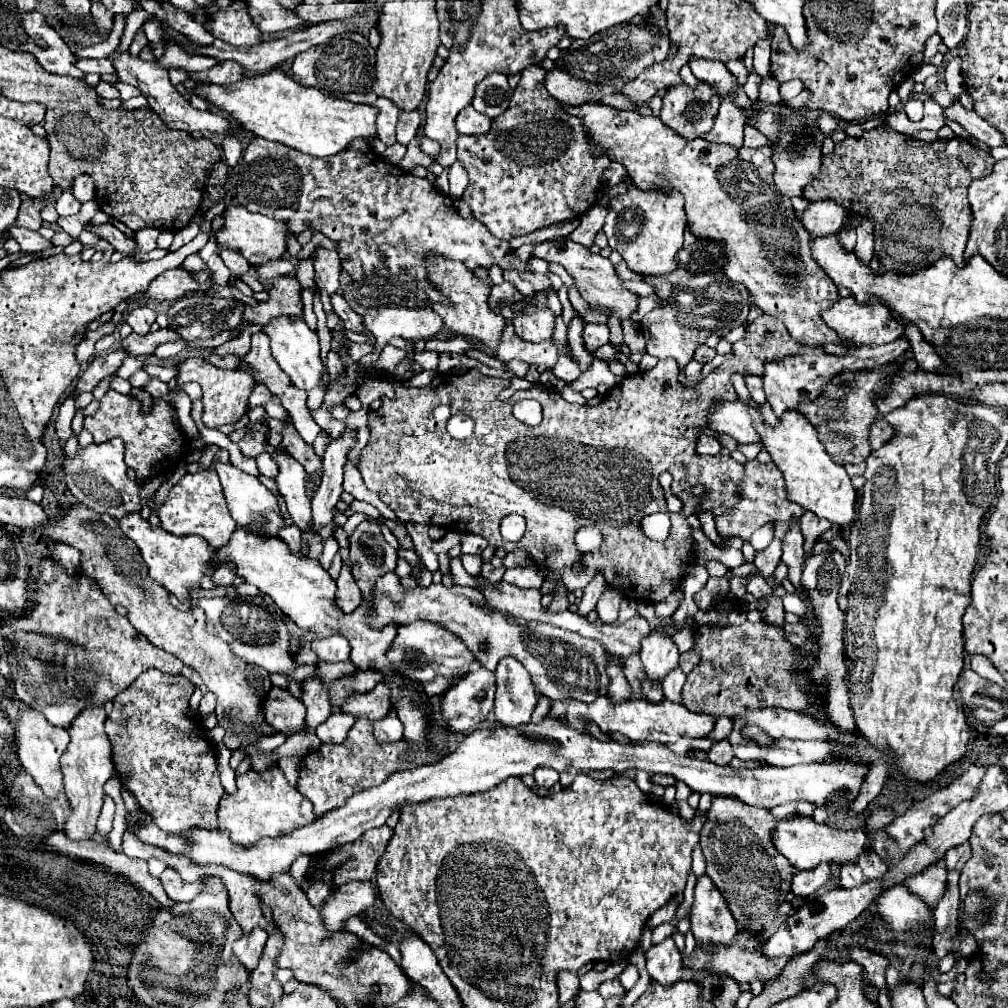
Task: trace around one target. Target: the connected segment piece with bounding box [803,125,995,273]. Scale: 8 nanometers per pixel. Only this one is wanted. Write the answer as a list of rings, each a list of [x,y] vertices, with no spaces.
[[[885,125],[865,131],[861,137],[847,137],[843,143],[837,143],[835,151],[823,157],[823,169],[803,189],[803,197],[807,201],[833,199],[841,203],[851,215],[855,211],[861,217],[871,217],[875,221],[875,253],[879,255],[883,269],[915,273],[943,255],[953,257],[955,263],[963,267],[963,251],[971,227],[971,205],[967,203],[967,189],[973,179],[987,177],[993,171],[993,165],[995,159],[987,151],[973,147],[961,137],[925,143],[897,133]]]

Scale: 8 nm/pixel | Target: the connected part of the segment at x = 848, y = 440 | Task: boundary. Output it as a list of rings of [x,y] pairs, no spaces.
[[[897,367],[889,369],[867,369],[857,373],[839,373],[829,381],[825,391],[817,401],[805,403],[799,407],[799,411],[809,419],[809,423],[819,431],[819,441],[825,445],[825,451],[831,455],[831,459],[839,465],[845,463],[863,463],[867,455],[871,453],[869,447],[869,431],[867,427],[879,417],[871,397],[881,389],[881,381],[889,375],[897,373]]]

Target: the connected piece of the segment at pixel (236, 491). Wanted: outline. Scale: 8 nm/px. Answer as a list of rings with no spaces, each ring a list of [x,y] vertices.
[[[213,463],[215,471],[219,473],[223,491],[225,491],[225,499],[227,499],[227,507],[231,511],[231,517],[237,521],[239,527],[251,527],[251,531],[259,531],[259,535],[263,535],[265,539],[269,537],[277,537],[281,531],[281,511],[279,511],[279,503],[277,497],[253,475],[233,467],[233,465],[223,465],[223,463]]]

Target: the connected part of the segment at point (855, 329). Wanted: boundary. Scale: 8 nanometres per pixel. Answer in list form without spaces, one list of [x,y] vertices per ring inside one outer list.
[[[853,297],[839,299],[831,309],[823,311],[821,315],[823,315],[823,321],[829,327],[833,327],[845,343],[854,347],[872,344],[883,345],[899,338],[899,335],[903,335],[903,331],[905,331],[905,325],[901,321],[893,319],[889,307],[879,305],[879,303],[877,305],[861,305]]]

